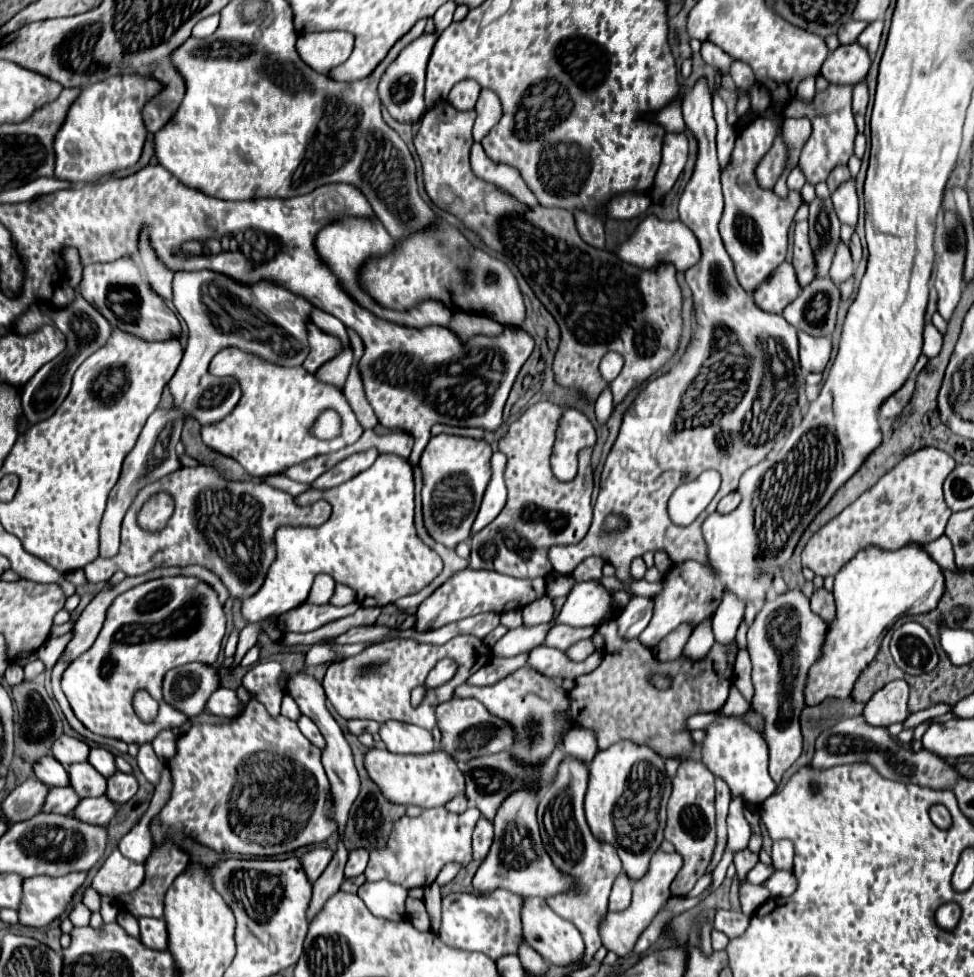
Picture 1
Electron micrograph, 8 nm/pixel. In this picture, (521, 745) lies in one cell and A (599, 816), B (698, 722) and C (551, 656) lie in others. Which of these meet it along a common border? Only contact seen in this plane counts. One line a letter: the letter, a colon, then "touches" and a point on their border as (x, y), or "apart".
A: apart
B: apart
C: touches (539, 672)

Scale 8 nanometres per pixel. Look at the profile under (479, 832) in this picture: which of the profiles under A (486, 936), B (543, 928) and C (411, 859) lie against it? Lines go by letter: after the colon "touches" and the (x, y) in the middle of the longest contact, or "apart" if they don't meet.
A: apart
B: apart
C: touches (471, 838)

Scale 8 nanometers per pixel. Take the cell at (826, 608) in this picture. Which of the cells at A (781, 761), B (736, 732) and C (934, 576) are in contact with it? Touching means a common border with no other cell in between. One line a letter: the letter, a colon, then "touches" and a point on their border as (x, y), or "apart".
A: touches (816, 613)
B: apart
C: touches (835, 609)

